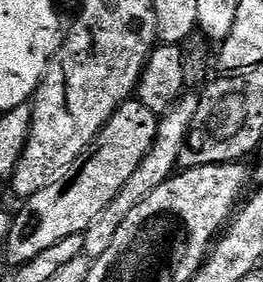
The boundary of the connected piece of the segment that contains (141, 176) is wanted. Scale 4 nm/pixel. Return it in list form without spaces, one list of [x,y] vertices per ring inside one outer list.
[[[191,94],[184,95],[183,99],[166,113],[159,122],[159,138],[155,141],[155,147],[147,155],[143,165],[135,172],[135,177],[129,181],[123,188],[123,193],[104,210],[102,215],[95,221],[93,227],[84,233],[86,246],[84,253],[94,260],[100,260],[105,254],[109,253],[115,244],[115,238],[121,226],[133,216],[140,204],[142,204],[157,188],[163,185],[172,176],[176,175],[180,167],[179,155],[184,155],[185,145],[187,143],[187,133],[191,131],[196,123],[195,115],[199,112],[199,104],[191,97]]]

